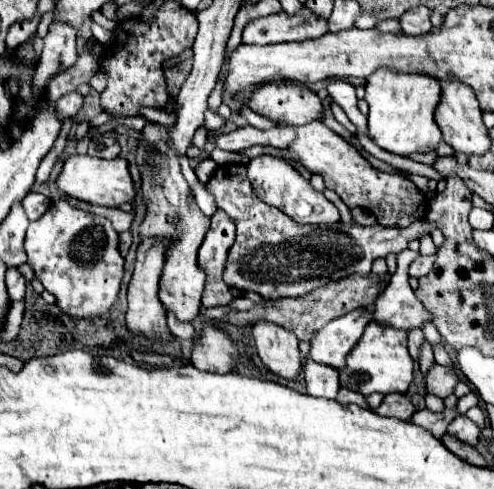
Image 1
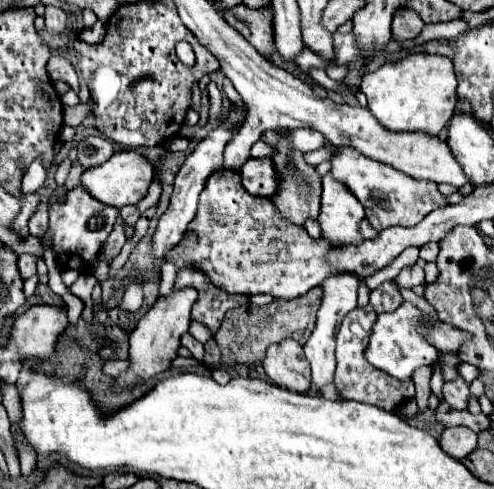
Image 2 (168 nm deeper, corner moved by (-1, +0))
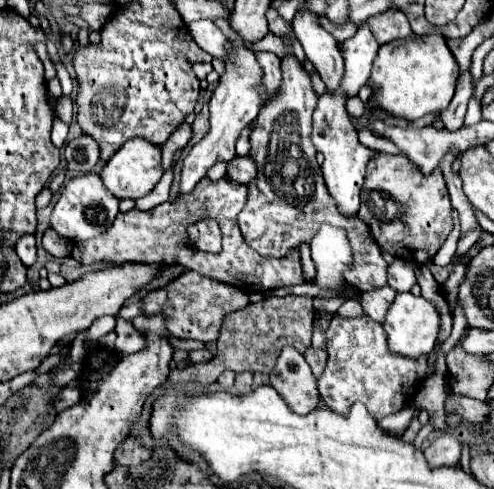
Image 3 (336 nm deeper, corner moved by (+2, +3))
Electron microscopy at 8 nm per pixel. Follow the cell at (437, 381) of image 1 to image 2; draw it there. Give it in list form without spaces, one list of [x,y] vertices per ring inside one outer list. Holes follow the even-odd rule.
[[[459,376],[451,382],[445,382],[443,384],[443,400],[451,406],[451,408],[461,408],[465,410],[467,408],[467,398],[469,398],[469,384]]]

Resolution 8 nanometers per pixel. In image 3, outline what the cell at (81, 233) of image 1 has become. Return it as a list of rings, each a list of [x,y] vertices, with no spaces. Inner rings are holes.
[[[88,173],[82,177],[74,177],[64,185],[62,195],[50,215],[50,227],[64,237],[70,237],[72,241],[84,241],[88,237],[104,233],[112,225],[116,215],[118,215],[118,199],[104,189],[104,183],[96,173]]]

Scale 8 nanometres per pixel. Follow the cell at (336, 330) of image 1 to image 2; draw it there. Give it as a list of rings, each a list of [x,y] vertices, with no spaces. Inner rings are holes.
[[[367,304],[365,308],[355,308],[343,318],[339,334],[337,334],[337,348],[335,348],[335,356],[337,356],[337,390],[343,396],[343,400],[357,400],[357,402],[363,402],[363,404],[373,404],[377,408],[383,408],[383,410],[391,412],[399,404],[411,400],[413,394],[415,394],[415,388],[413,388],[411,380],[407,380],[407,382],[395,380],[395,378],[387,376],[385,372],[373,368],[363,358],[363,352],[369,344],[369,332],[371,332],[371,326],[373,326],[375,320],[377,320],[377,312],[373,310],[371,304]]]

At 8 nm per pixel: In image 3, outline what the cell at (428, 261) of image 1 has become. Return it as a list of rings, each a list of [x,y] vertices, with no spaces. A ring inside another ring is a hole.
[[[396,257],[396,261],[388,267],[388,285],[394,291],[402,293],[402,291],[410,291],[414,283],[416,283],[416,275],[412,263]]]

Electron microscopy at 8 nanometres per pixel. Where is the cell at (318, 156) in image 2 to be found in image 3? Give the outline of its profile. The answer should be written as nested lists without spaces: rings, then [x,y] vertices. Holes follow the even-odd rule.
[[[362,127],[358,133],[361,133],[359,134],[360,143],[365,147],[392,155],[401,154],[401,151],[394,143],[383,137],[373,135],[367,127]]]

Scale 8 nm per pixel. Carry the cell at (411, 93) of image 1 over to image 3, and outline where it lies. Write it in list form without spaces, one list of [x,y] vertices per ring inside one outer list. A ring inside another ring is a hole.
[[[442,35],[408,37],[404,41],[384,43],[372,67],[368,85],[374,91],[374,107],[404,119],[420,119],[434,111],[444,111],[452,97],[460,67]]]

